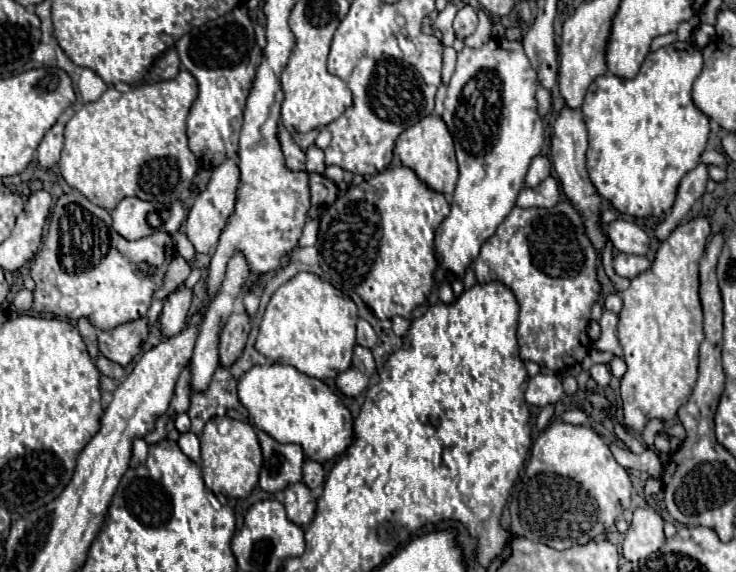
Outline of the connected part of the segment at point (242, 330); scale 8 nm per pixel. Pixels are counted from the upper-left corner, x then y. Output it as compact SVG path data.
M235 313L227 319L221 339L219 339L219 365L231 367L243 353L247 343L247 335L251 331L251 323L247 313Z

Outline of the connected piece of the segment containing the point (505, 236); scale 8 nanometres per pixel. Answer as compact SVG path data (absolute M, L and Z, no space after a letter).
M561 201L551 209L513 207L509 217L497 227L493 237L489 237L481 245L473 267L479 283L501 281L515 293L521 309L517 327L521 359L535 361L547 371L565 371L587 357L591 349L587 327L591 321L591 307L601 297L601 283L597 279L597 251L589 241L587 231L583 235L583 219L571 203Z

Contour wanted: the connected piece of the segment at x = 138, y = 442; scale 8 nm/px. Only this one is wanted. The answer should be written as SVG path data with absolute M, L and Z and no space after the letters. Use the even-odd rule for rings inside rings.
M135 439L135 441L133 441L131 467L135 467L135 465L143 465L145 459L147 459L147 443L145 443L143 439Z

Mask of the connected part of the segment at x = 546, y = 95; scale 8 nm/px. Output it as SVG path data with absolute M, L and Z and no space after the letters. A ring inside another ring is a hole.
M539 89L537 91L537 101L539 101L539 115L545 117L551 111L551 93L547 89Z

